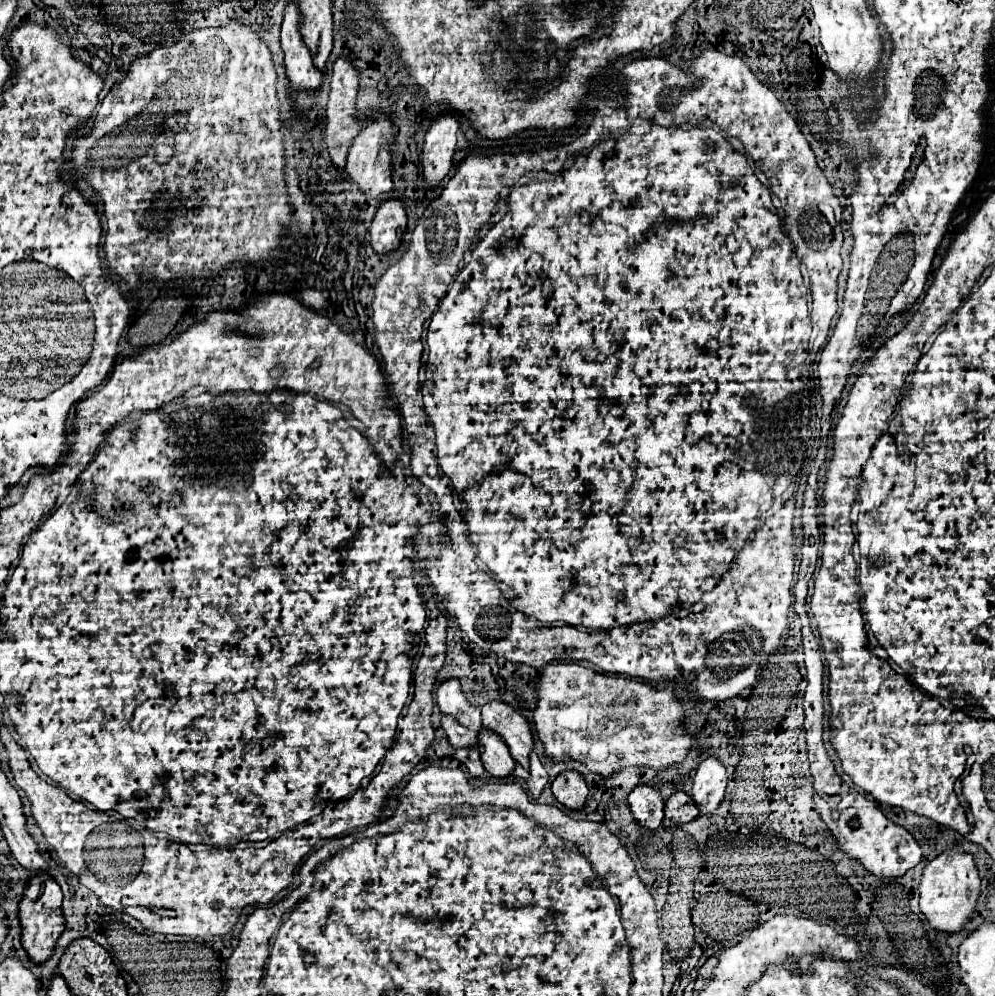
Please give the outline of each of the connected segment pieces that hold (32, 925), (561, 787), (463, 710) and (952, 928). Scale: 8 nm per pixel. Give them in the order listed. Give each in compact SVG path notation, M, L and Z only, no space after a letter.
M45 872L37 874L31 878L29 886L25 888L25 898L19 904L19 918L21 918L21 928L23 928L23 948L29 954L31 962L43 964L49 960L55 952L57 938L65 930L65 918L61 912L61 888L59 884Z
M573 770L559 774L553 780L551 790L553 790L555 798L569 810L583 810L583 806L587 802L587 784L585 784L583 776Z
M457 680L441 682L437 686L437 706L441 714L455 718L465 728L475 730L475 732L481 728L481 710L469 704Z
M945 850L935 860L931 860L921 876L919 884L919 908L921 914L927 918L931 928L937 932L957 934L963 930L965 922L971 920L977 912L977 898L979 898L979 874L971 854Z

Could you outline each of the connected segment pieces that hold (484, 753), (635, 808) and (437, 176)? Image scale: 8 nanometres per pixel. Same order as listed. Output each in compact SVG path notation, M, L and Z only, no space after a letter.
M479 730L479 738L481 738L481 746L479 746L481 762L487 774L493 778L511 776L517 762L513 762L513 756L509 754L509 750L505 750L505 744L501 742L501 738L497 738L497 734L485 734L485 730Z
M639 786L629 794L629 808L635 822L647 830L657 830L663 820L663 798L657 790L649 790L649 786Z
M439 116L433 120L429 132L425 134L425 146L421 154L423 178L431 184L427 188L437 188L437 184L449 174L453 166L453 154L459 134L459 122L455 116Z

